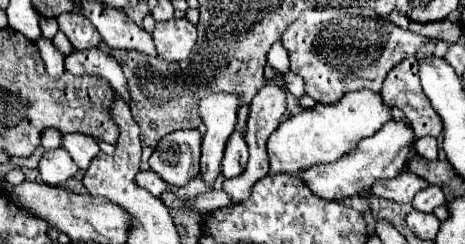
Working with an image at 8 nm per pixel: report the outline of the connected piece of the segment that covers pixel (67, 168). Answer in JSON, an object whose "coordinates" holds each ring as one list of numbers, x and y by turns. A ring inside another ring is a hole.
{"coordinates":[[63,147,55,149,55,151,47,151,43,155,41,163,39,163,39,173,41,173,43,183,47,183,51,187,63,185,77,171,79,171,79,167,75,165,75,161,71,159,71,155]]}

